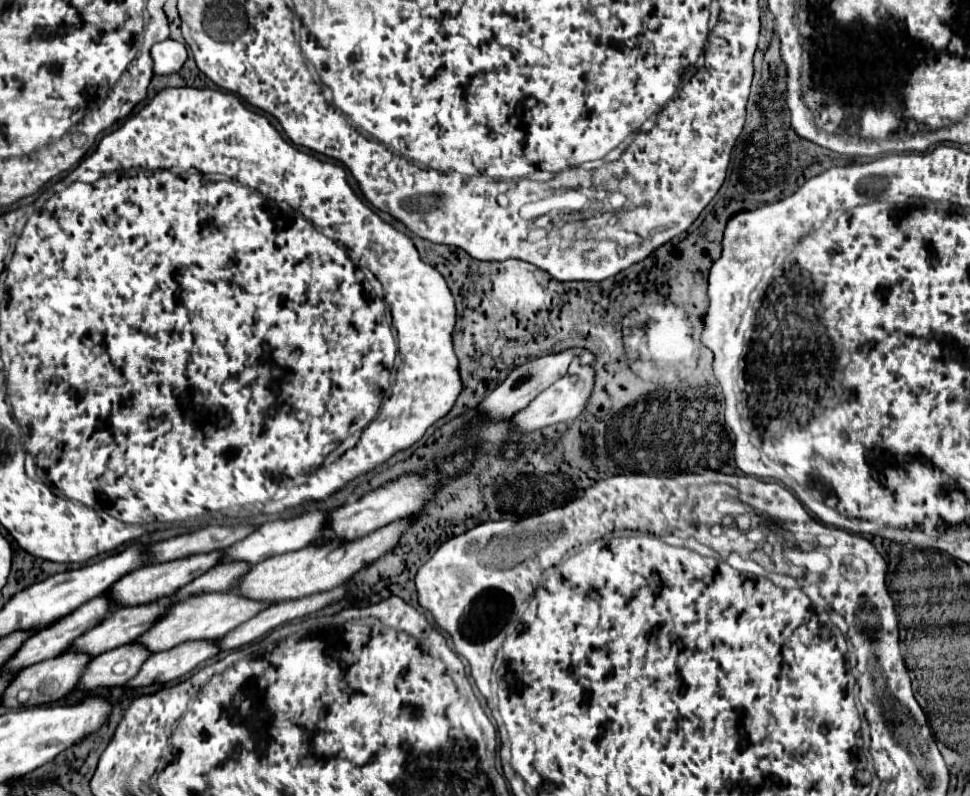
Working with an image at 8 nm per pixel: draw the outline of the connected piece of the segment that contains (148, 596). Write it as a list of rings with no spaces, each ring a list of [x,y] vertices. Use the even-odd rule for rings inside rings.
[[[214,550],[210,554],[194,554],[190,558],[178,558],[174,562],[150,564],[146,568],[134,570],[134,572],[126,574],[124,578],[120,578],[114,586],[110,586],[110,594],[112,594],[112,598],[114,598],[114,602],[118,606],[138,606],[138,604],[154,602],[154,598],[162,598],[162,596],[174,594],[176,590],[180,590],[182,586],[186,586],[194,578],[198,578],[204,572],[208,572],[210,568],[214,568],[218,564],[218,558],[222,558],[222,550]]]

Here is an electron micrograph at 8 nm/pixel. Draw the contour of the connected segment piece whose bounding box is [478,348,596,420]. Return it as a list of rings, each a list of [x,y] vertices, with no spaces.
[[[568,348],[564,352],[558,352],[558,354],[546,354],[546,356],[540,356],[540,358],[534,358],[522,366],[516,366],[508,378],[480,404],[478,412],[480,414],[486,414],[488,418],[492,420],[502,420],[502,418],[510,418],[512,414],[516,414],[518,410],[522,410],[528,402],[532,402],[540,392],[544,392],[548,386],[552,386],[558,378],[562,378],[566,374],[566,368],[570,366],[572,358],[580,354],[580,362],[582,364],[592,364],[596,360],[596,356],[586,350],[586,348]]]

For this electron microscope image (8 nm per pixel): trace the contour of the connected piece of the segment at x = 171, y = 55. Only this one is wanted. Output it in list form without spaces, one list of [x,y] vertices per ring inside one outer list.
[[[164,40],[152,46],[152,60],[156,74],[174,74],[186,62],[186,46],[176,40]]]

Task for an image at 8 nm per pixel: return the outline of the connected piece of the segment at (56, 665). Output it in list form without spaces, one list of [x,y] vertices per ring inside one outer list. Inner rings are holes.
[[[64,652],[58,658],[50,658],[50,660],[42,660],[34,666],[28,666],[26,670],[22,670],[18,674],[18,678],[14,678],[14,682],[6,688],[4,692],[4,706],[8,708],[20,708],[20,706],[44,706],[44,704],[54,704],[58,700],[62,700],[66,694],[70,694],[76,686],[78,680],[82,678],[80,674],[84,674],[86,666],[94,660],[92,654],[84,654],[84,652]]]

